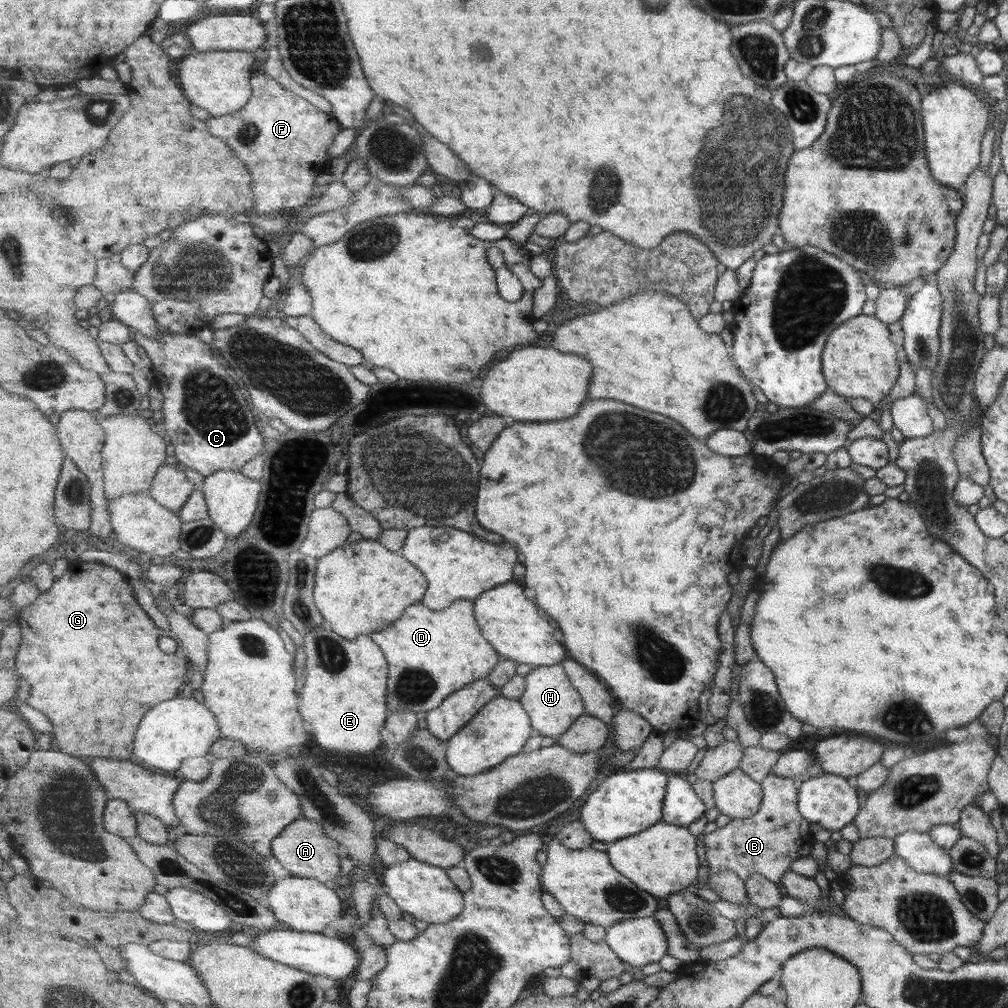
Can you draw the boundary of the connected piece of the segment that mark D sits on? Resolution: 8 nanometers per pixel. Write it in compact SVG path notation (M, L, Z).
M458 600L441 612L427 608L422 602L406 610L395 626L389 626L371 639L383 646L391 662L388 678L390 711L428 712L439 708L443 701L460 692L474 681L486 680L503 657L483 638L475 620L475 603Z

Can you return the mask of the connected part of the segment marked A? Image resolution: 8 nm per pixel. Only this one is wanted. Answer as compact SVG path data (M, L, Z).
M303 818L292 822L275 842L272 842L272 854L295 877L316 878L321 882L338 880L341 872L339 858L340 842L331 838L326 830L314 820Z

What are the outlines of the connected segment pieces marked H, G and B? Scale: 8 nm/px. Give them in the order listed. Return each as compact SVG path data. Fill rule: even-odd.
M563 665L534 667L526 676L526 680L527 691L521 696L520 701L530 714L536 734L550 736L557 740L582 714L586 713L583 696L571 683L570 675L566 673Z
M76 558L71 561L69 568L63 575L56 579L55 584L49 590L41 592L40 597L33 604L26 606L19 612L19 620L20 626L22 627L22 640L19 653L16 657L15 670L23 676L31 687L27 703L33 708L43 711L43 714L46 714L53 723L54 729L51 734L54 747L79 758L101 757L137 760L134 752L134 744L143 717L155 705L178 698L182 688L188 683L192 672L183 646L178 645L178 649L173 654L165 654L159 648L159 638L161 636L170 637L173 640L177 640L177 636L171 630L162 630L156 626L153 619L149 617L147 612L139 604L132 583L122 572L119 572L119 570L112 566L98 562L85 562Z
M769 773L763 777L759 786L762 790L762 799L757 812L747 818L733 818L723 827L717 827L712 832L704 834L704 856L708 862L710 872L730 870L742 881L749 877L750 874L760 874L769 882L777 884L777 882L780 882L783 873L790 867L791 862L810 854L813 840L811 833L809 833L809 822L799 814L795 806L797 788L795 788L791 777L777 776Z

